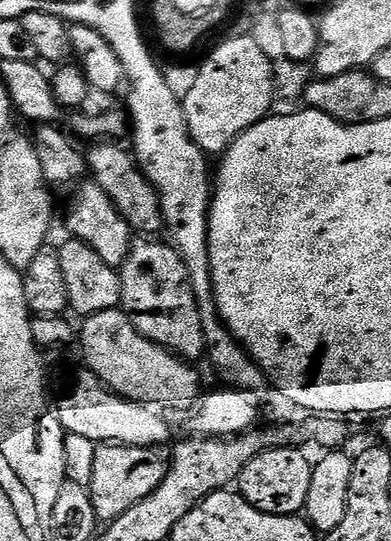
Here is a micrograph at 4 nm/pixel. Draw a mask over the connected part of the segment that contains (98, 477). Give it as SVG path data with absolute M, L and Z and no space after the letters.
M102 444L97 447L94 454L94 472L87 485L88 493L92 495L92 501L94 502L97 521L107 522L118 518L123 512L130 510L130 506L142 502L142 498L150 495L164 481L166 460L165 457L160 457L156 452L159 451L139 444Z

